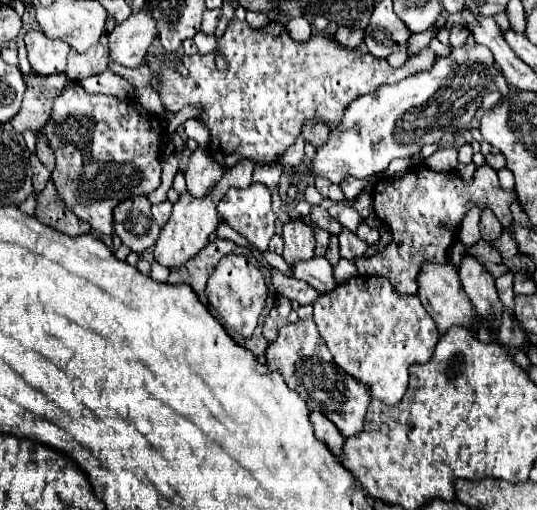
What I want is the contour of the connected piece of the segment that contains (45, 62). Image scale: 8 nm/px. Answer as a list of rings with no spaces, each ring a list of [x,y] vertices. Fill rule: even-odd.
[[[29,31],[25,35],[27,55],[31,69],[37,75],[65,73],[65,63],[69,55],[69,45],[61,39],[49,39],[41,31]]]

